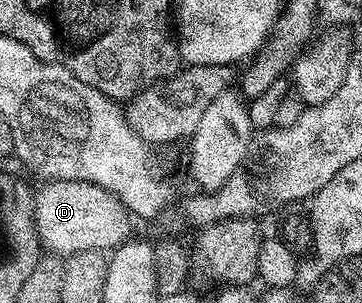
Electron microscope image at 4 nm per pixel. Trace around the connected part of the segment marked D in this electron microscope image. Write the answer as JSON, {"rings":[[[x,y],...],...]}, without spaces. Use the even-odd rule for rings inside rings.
{"rings":[[[49,180],[34,196],[32,218],[36,223],[36,237],[49,253],[60,258],[78,254],[82,250],[115,250],[129,239],[133,221],[124,203],[110,190],[90,182]]]}

